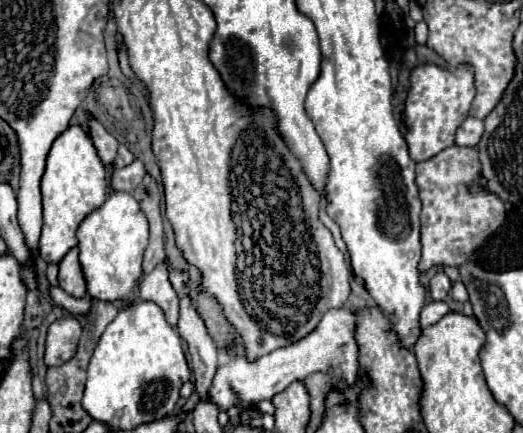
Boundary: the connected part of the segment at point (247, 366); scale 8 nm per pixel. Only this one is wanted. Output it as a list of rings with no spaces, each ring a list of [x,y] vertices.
[[[331,308],[323,314],[321,322],[307,336],[291,342],[283,348],[277,348],[265,356],[255,358],[253,362],[241,352],[233,360],[219,366],[215,380],[211,384],[209,396],[221,408],[229,410],[237,402],[261,402],[271,400],[275,394],[281,394],[289,384],[305,380],[305,376],[321,370],[335,374],[345,384],[355,384],[359,370],[359,346],[355,340],[357,334],[357,310],[349,308]]]

